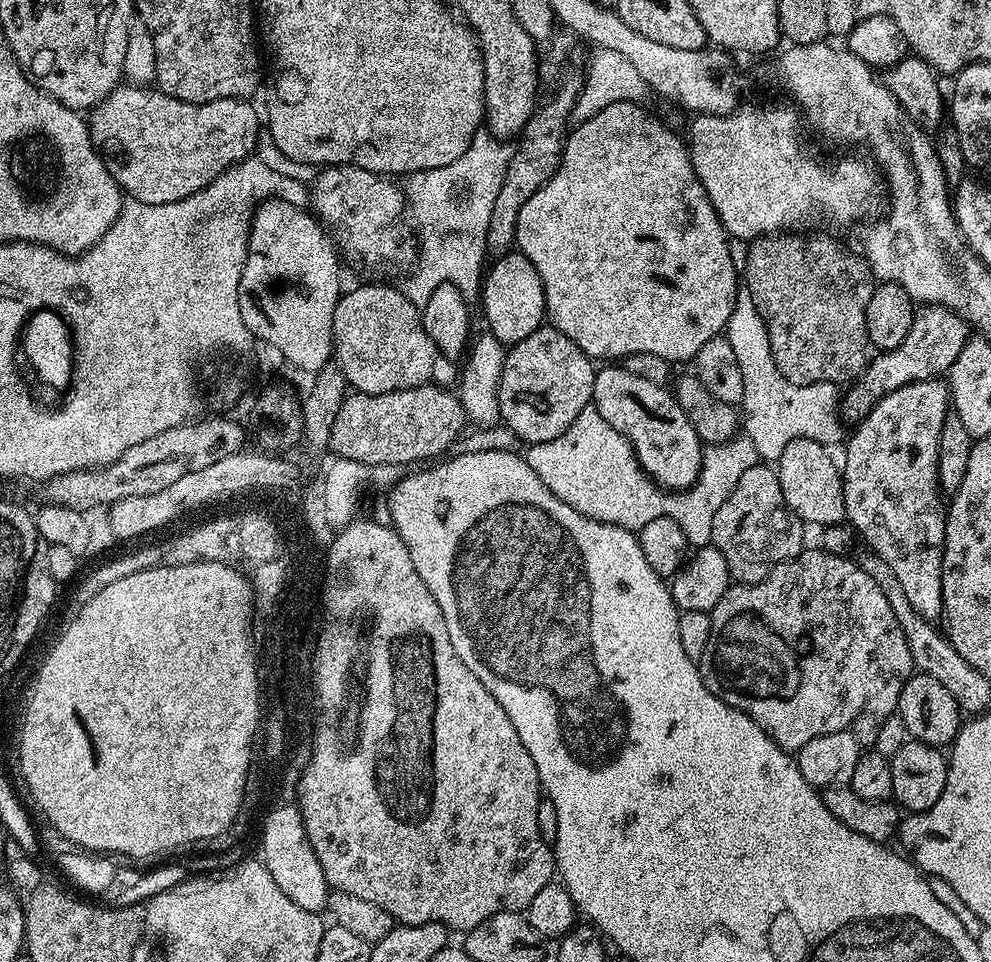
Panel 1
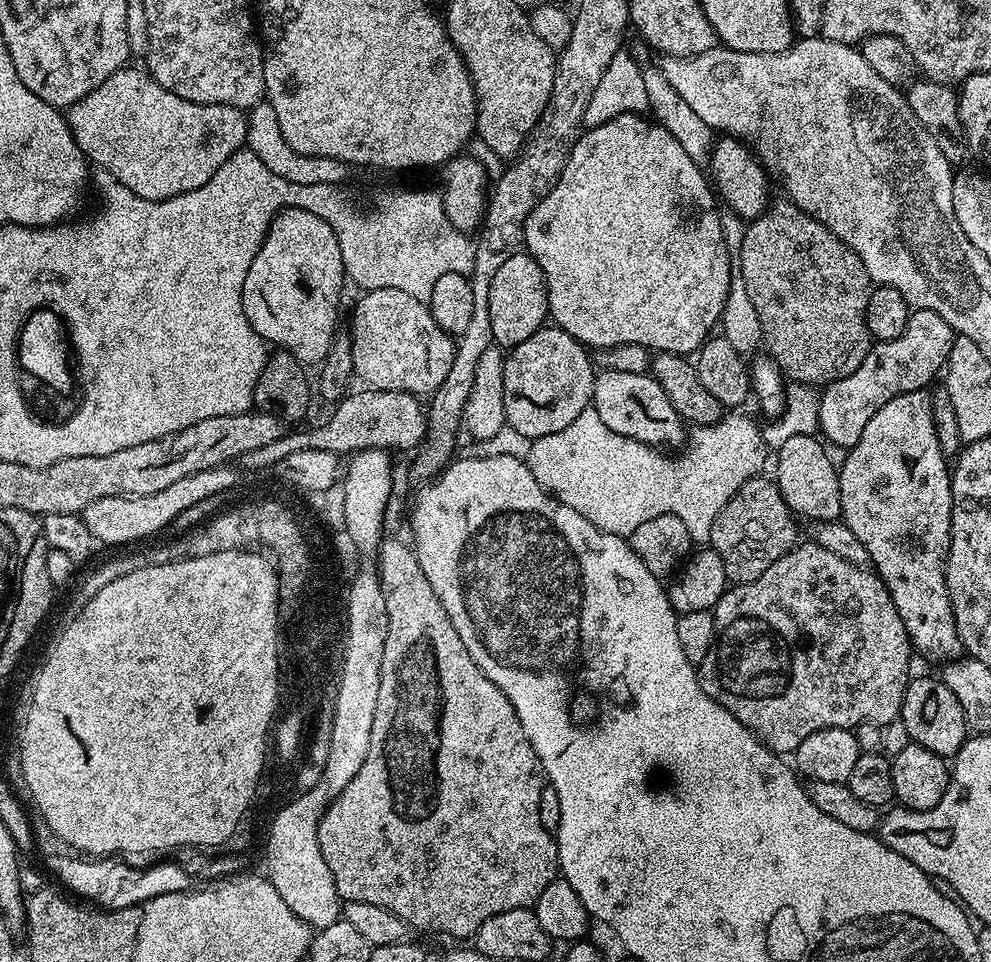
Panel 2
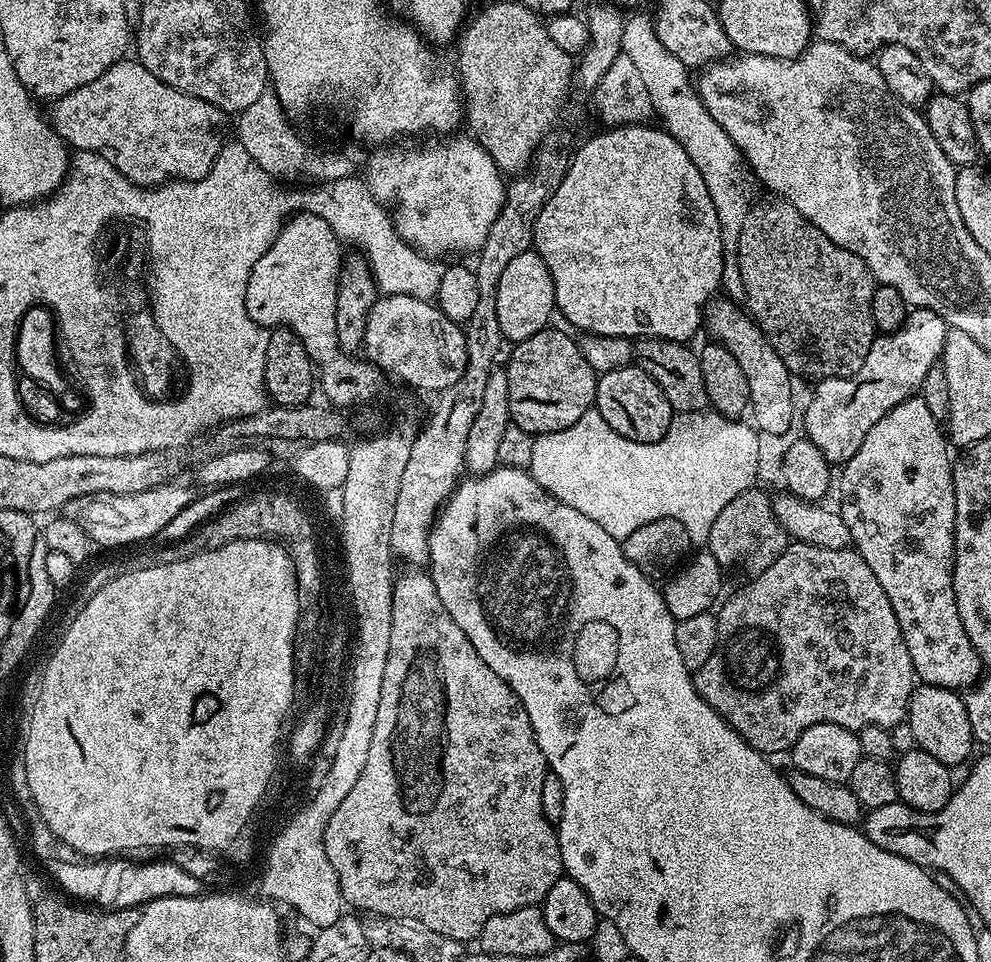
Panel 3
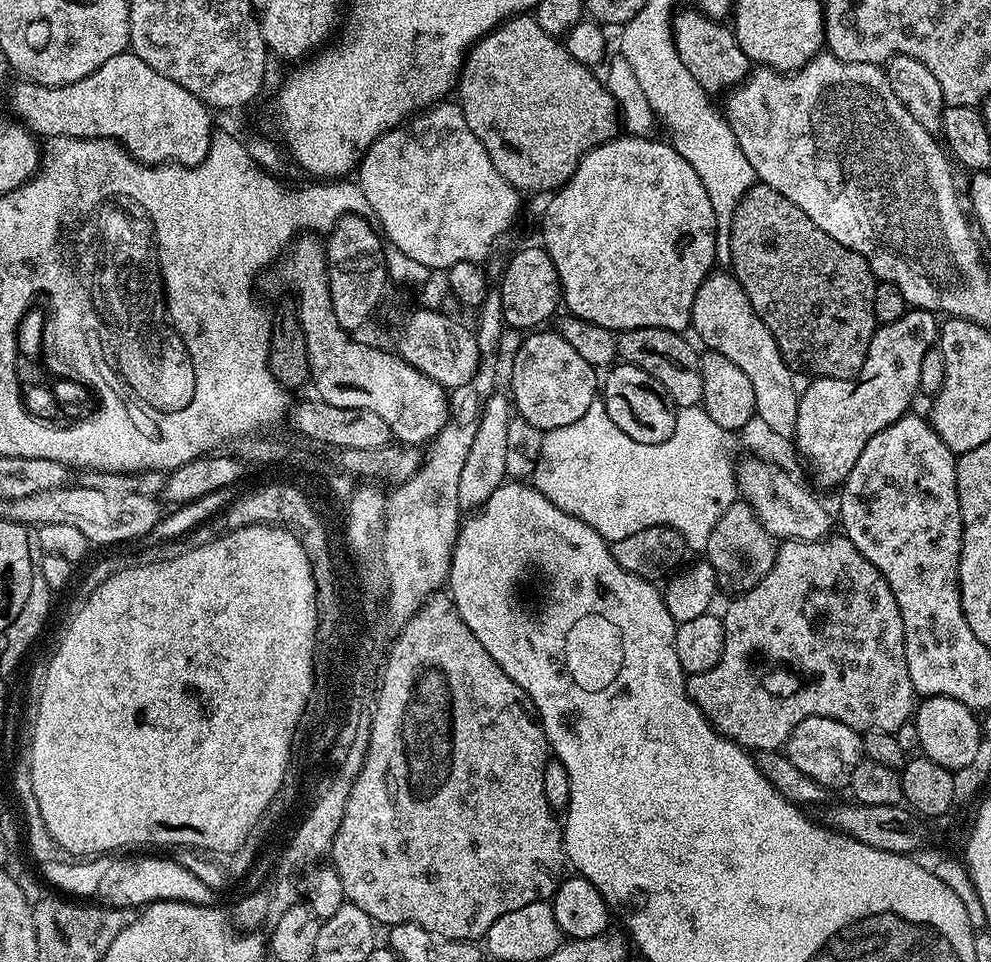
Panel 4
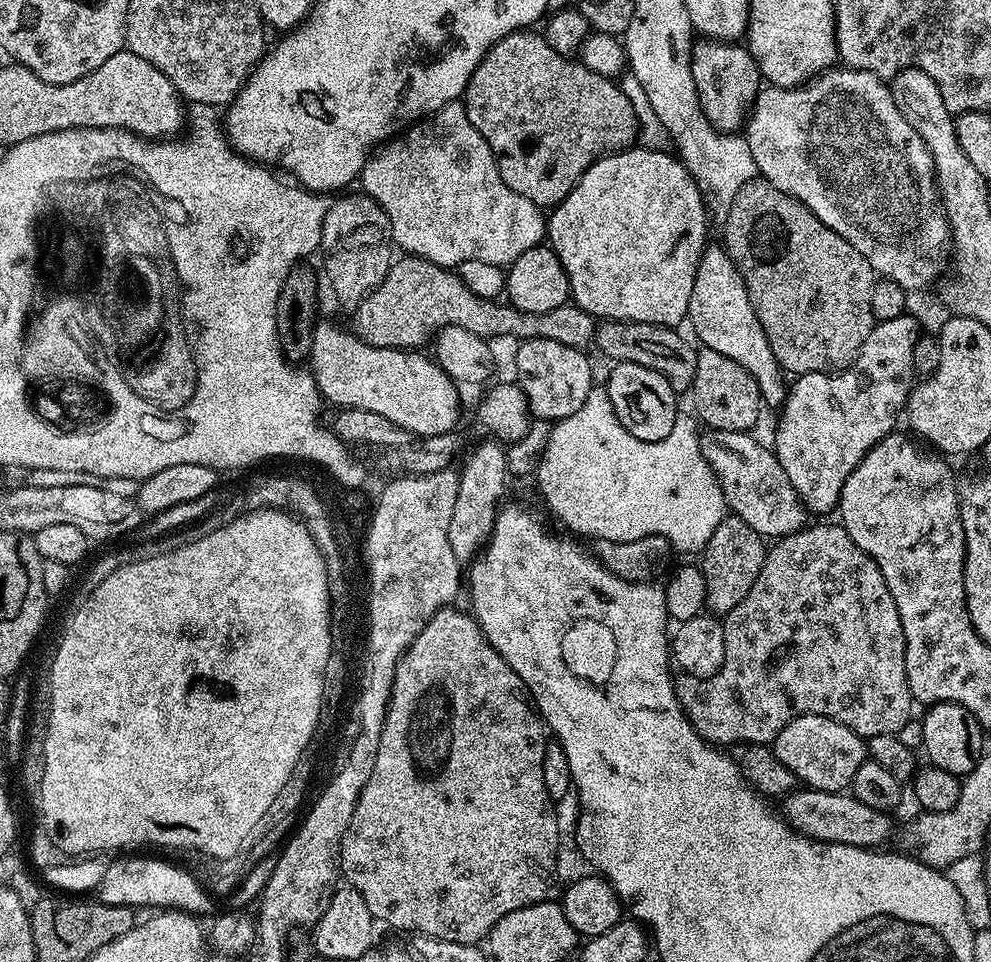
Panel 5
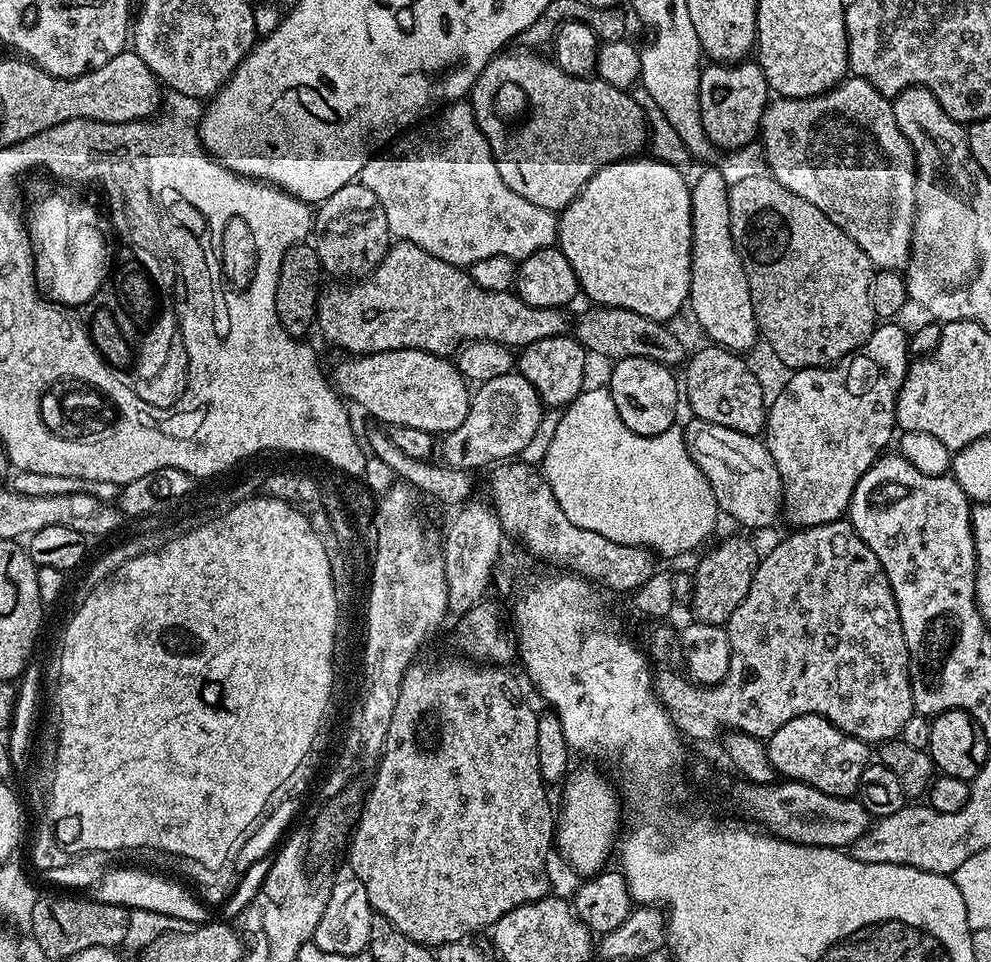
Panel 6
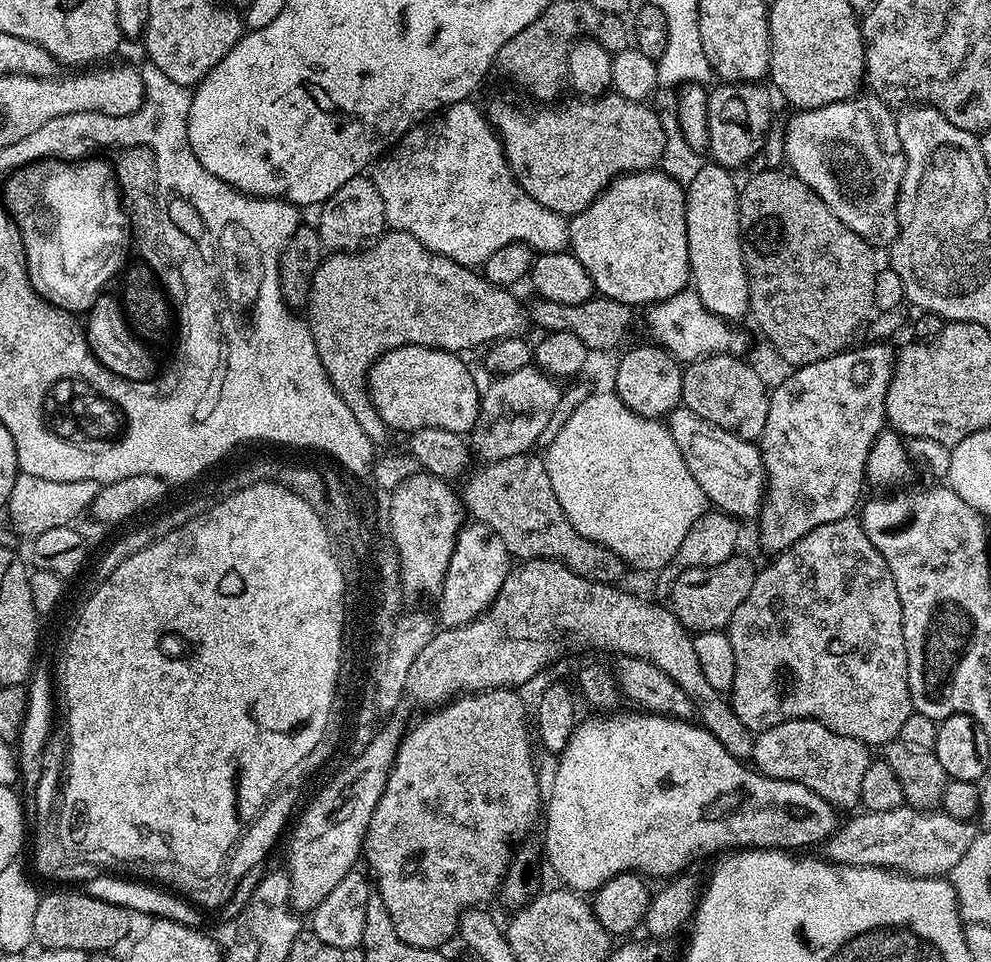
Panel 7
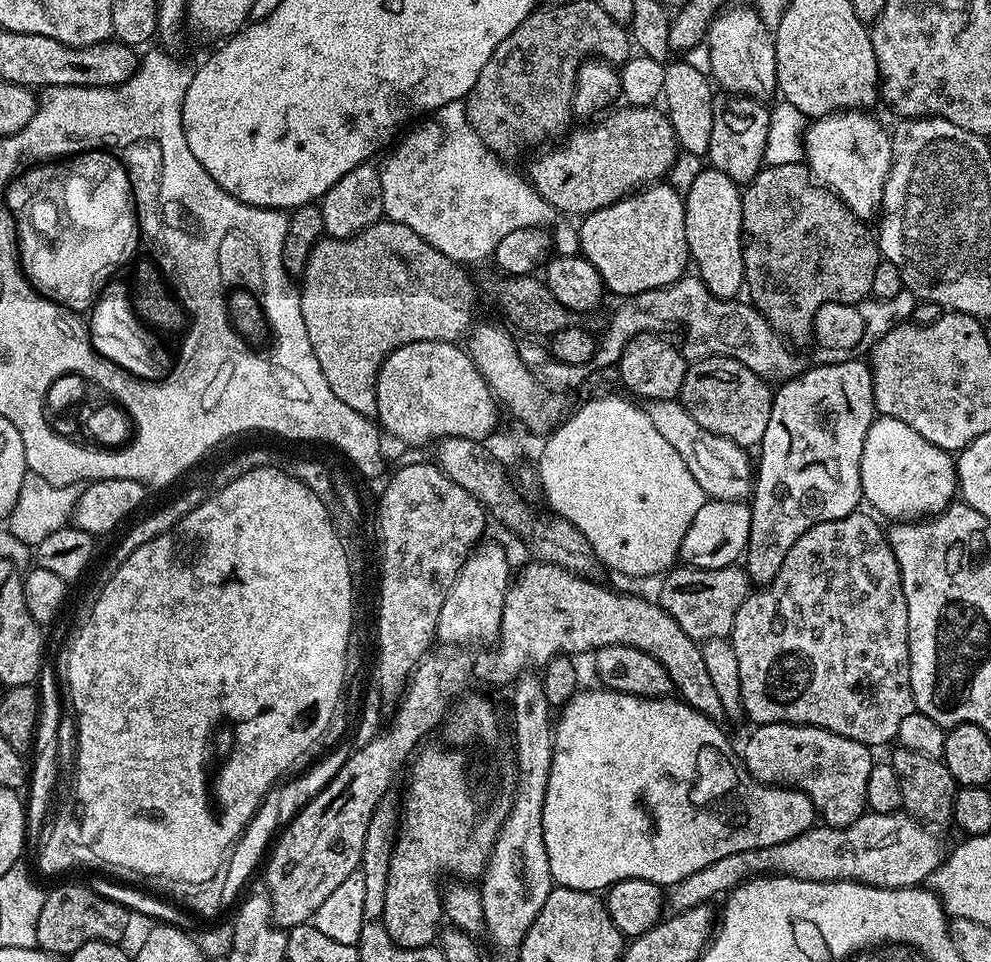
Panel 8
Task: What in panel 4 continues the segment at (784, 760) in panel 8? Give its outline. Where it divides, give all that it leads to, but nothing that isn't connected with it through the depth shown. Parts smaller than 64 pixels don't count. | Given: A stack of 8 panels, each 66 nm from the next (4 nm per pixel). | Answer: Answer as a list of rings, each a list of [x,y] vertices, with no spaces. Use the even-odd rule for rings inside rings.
[[[811,716],[794,726],[786,745],[786,754],[790,762],[794,762],[794,766],[798,766],[802,774],[810,774],[814,782],[829,790],[840,787],[843,789],[850,774],[854,774],[854,766],[858,766],[864,756],[864,742],[861,733],[834,718]]]

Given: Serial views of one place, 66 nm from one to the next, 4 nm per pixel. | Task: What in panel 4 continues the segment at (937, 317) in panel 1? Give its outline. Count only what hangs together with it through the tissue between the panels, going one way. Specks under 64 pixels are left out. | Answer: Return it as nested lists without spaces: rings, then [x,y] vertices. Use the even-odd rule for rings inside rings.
[[[909,307],[898,322],[881,324],[877,327],[866,354],[866,362],[857,376],[850,380],[835,380],[825,376],[813,379],[808,389],[799,393],[797,402],[797,424],[794,435],[794,448],[806,463],[812,467],[816,480],[822,487],[828,488],[831,484],[843,485],[844,480],[854,470],[854,462],[858,462],[858,454],[866,450],[866,442],[874,438],[886,426],[902,418],[911,408],[912,399],[920,392],[918,373],[921,371],[922,358],[928,348],[933,347],[938,340],[938,320],[931,312],[921,308]]]

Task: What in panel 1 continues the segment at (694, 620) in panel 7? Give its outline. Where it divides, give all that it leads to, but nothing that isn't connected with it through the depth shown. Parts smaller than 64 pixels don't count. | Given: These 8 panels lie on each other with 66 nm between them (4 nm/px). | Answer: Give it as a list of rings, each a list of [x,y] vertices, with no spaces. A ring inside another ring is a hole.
[[[757,462],[742,474],[742,478],[738,478],[738,486],[734,486],[726,502],[718,506],[718,514],[714,514],[711,547],[726,558],[728,575],[735,583],[757,584],[770,574],[770,570],[804,551],[804,529],[805,522],[786,504],[776,468],[767,468],[764,462]]]

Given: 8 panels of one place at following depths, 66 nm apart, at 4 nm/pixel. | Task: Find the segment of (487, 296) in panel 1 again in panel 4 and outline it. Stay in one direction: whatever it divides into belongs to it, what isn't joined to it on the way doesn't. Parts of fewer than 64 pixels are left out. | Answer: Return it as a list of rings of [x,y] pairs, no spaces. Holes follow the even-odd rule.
[[[542,246],[524,248],[509,258],[508,265],[504,268],[504,277],[498,285],[498,291],[504,323],[509,329],[539,329],[547,325],[544,323],[552,315],[553,317],[557,315],[556,307],[559,309],[562,304],[558,270],[554,270],[554,262],[550,262],[550,254]]]

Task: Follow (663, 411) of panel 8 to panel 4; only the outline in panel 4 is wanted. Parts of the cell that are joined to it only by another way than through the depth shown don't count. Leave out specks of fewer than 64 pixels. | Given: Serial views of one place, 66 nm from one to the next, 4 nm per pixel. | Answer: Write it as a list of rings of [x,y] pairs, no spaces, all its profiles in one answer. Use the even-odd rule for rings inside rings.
[[[755,458],[739,461],[736,464],[736,486],[743,503],[751,508],[762,526],[777,541],[822,540],[833,531],[834,516],[824,509],[824,504],[808,488],[803,488],[795,480],[791,471],[778,465],[768,464]]]

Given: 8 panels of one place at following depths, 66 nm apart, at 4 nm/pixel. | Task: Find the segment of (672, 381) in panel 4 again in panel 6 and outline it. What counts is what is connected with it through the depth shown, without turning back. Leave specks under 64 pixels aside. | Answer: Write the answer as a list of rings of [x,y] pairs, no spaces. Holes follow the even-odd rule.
[[[592,306],[589,309],[589,312],[582,313],[574,320],[574,335],[584,347],[584,351],[593,357],[605,356],[608,362],[622,358],[650,358],[654,362],[669,366],[685,363],[684,344],[668,329],[671,327],[667,323],[651,320],[642,314],[634,314],[634,310],[599,306]]]

